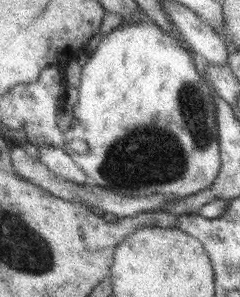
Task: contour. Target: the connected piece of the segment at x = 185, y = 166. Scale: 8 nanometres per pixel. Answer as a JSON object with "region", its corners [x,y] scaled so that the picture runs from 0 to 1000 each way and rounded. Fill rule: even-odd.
{"region":[[[542,71],[533,84],[483,91],[425,131],[408,162],[375,192],[338,205],[346,242],[325,343],[304,357],[304,407],[292,434],[267,448],[267,488],[254,495],[296,535],[358,582],[363,613],[383,626],[425,626],[517,660],[633,660],[679,653],[688,667],[754,667],[817,653],[888,620],[921,569],[908,418],[900,414],[900,354],[879,296],[888,286],[825,249],[804,189],[704,108],[683,108],[638,74]]]}

